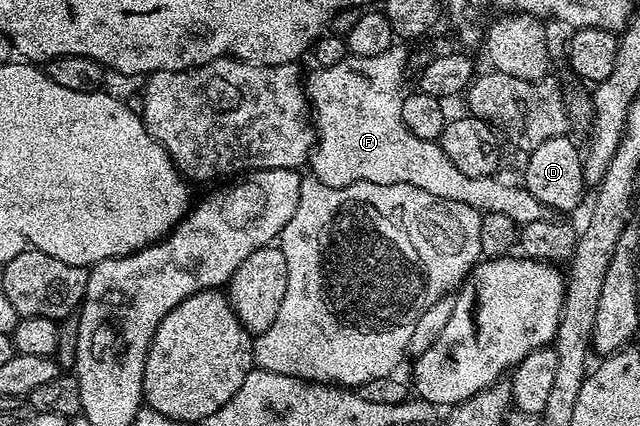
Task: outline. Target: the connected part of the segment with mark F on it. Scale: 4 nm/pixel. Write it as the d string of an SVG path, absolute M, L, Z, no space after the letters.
M392 46L374 58L348 54L337 65L316 67L315 73L306 77L305 91L316 135L309 157L310 175L334 188L357 182L417 186L443 200L465 202L481 214L505 214L518 226L548 219L548 208L527 188L518 183L502 184L498 175L469 178L449 162L449 154L438 142L409 134L405 122L401 122L407 52L399 47L403 46Z

